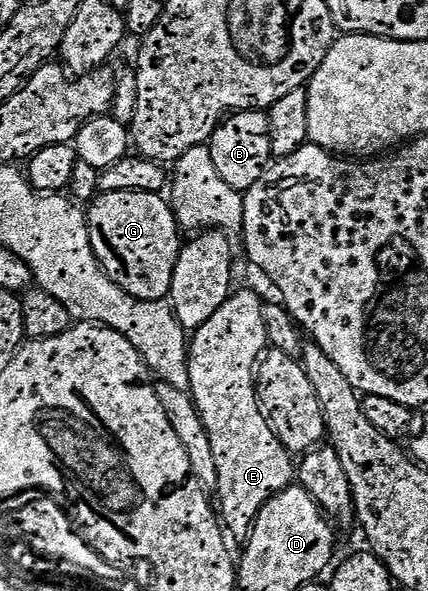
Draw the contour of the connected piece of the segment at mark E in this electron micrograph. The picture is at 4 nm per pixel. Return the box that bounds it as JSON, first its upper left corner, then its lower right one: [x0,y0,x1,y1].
[188,290,295,542]

